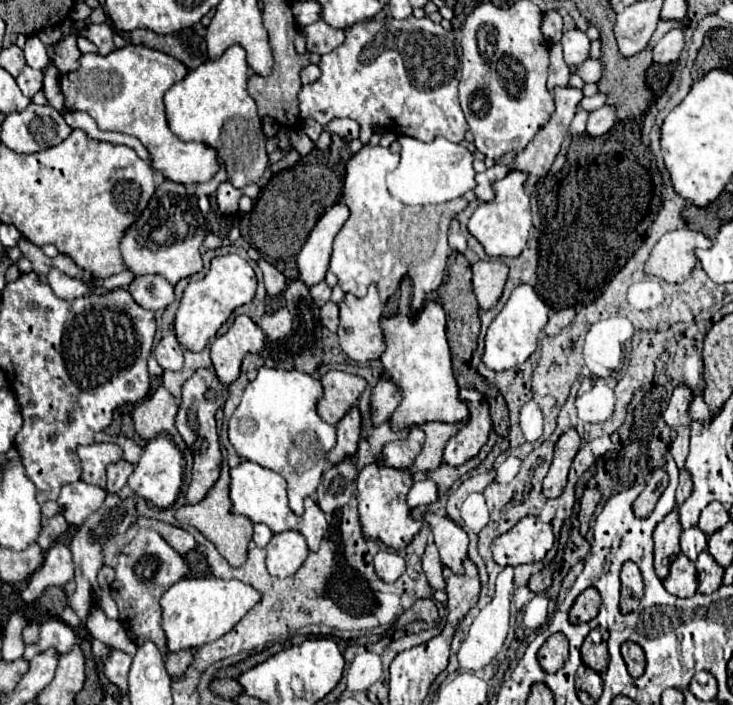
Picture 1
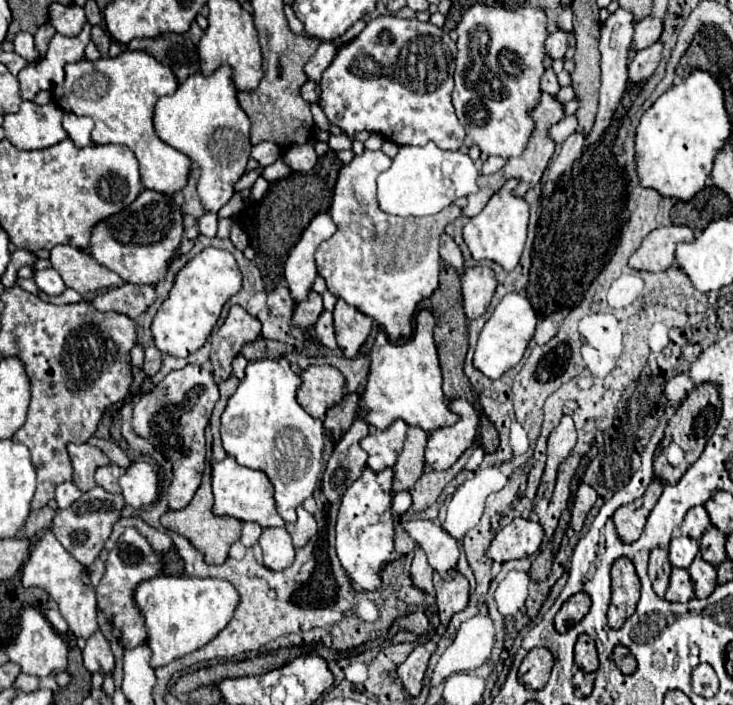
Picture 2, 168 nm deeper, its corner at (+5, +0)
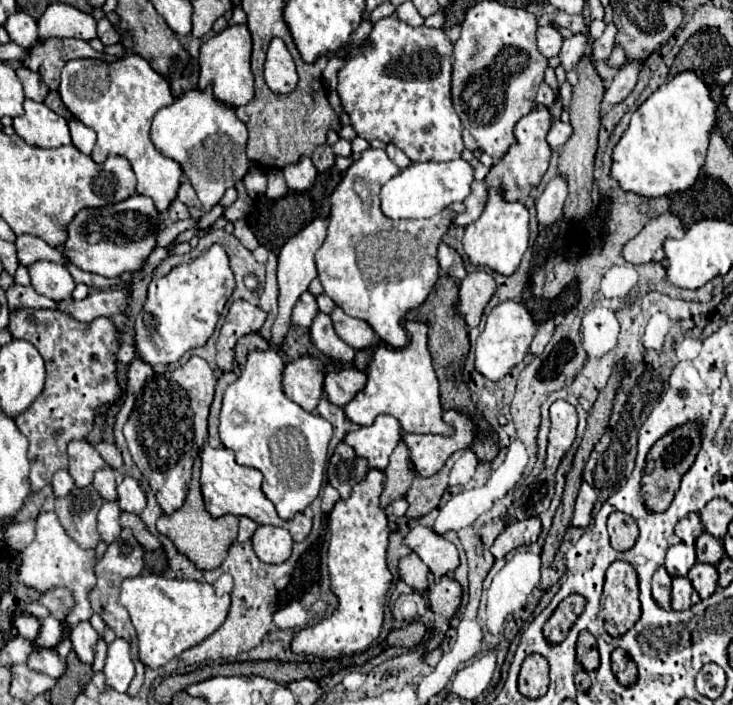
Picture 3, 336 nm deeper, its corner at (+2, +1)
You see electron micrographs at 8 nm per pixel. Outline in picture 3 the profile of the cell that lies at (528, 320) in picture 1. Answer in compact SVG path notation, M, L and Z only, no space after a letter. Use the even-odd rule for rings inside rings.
M516 300L500 302L488 314L484 332L478 336L478 342L476 342L476 370L482 376L486 376L488 380L502 380L514 366L518 366L524 360L534 334L536 334L534 320L532 320L528 308L522 302L516 302Z

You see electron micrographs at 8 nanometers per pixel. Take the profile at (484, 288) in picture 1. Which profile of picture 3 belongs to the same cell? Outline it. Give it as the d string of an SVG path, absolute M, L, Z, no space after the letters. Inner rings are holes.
M476 270L460 282L460 306L458 306L458 310L470 328L480 324L482 312L484 312L486 304L490 302L490 298L494 296L494 292L496 292L496 282L484 270Z

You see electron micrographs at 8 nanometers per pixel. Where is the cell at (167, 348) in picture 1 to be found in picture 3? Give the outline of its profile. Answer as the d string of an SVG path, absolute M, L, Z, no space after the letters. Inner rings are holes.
M134 358L128 370L128 392L138 392L152 374L154 368L148 362L144 362L142 358Z

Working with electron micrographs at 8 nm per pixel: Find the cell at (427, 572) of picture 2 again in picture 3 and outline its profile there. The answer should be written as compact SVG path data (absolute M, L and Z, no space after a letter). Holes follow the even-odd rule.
M410 552L408 556L404 556L404 560L400 560L400 576L414 590L426 592L428 574L430 574L430 568L420 560L416 552Z

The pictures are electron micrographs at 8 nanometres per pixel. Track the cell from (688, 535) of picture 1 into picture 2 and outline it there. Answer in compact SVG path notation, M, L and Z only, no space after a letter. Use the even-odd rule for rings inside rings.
M677 537L669 543L669 561L677 569L689 569L691 561L699 553L699 543L691 537Z

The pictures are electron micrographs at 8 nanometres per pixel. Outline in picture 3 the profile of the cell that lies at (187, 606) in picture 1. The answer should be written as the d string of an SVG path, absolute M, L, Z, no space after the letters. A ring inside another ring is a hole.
M140 574L122 582L120 604L128 610L130 620L138 632L140 660L148 668L156 670L180 656L184 650L204 642L224 624L230 608L230 594L218 596L214 584L208 582Z

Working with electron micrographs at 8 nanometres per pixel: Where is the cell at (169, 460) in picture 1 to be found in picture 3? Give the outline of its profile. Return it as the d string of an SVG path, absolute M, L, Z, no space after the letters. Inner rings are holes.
M126 476L118 484L118 504L120 510L134 512L134 514L140 514L146 508L146 494L142 492L140 484L132 476Z

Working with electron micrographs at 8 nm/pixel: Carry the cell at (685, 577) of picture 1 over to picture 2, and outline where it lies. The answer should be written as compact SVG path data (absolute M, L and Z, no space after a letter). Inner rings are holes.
M673 569L665 599L673 601L673 603L687 603L693 597L695 597L695 593L693 593L693 585L691 585L691 577L689 577L687 569Z

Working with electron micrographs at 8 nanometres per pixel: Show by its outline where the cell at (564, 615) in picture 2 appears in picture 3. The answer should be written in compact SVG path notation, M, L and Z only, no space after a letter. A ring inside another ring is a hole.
M572 594L566 600L560 602L560 606L554 610L554 614L544 624L544 636L550 644L560 644L564 636L568 636L572 624L578 620L578 616L586 608L586 598L580 594Z

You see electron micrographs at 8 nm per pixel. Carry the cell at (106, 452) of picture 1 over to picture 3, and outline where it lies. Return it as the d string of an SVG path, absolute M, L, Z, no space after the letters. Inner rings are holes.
M72 440L68 444L68 456L68 472L78 488L86 488L88 484L92 484L94 472L106 466L102 456L88 440Z

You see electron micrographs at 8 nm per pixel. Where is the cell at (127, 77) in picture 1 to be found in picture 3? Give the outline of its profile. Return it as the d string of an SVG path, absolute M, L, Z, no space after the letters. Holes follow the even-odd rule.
M130 54L118 62L94 58L68 60L62 68L58 93L66 108L82 124L96 130L98 140L92 150L92 160L104 162L110 154L120 154L130 160L138 186L136 192L154 200L158 212L168 210L182 182L182 166L156 150L150 140L150 124L154 114L174 102L168 80L158 74L140 54Z

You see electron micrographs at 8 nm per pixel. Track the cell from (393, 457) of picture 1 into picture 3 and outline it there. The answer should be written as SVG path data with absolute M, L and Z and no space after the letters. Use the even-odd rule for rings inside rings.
M378 416L372 426L362 426L356 432L348 432L344 442L350 444L360 458L368 460L370 468L384 470L388 458L402 440L400 422L394 416Z

